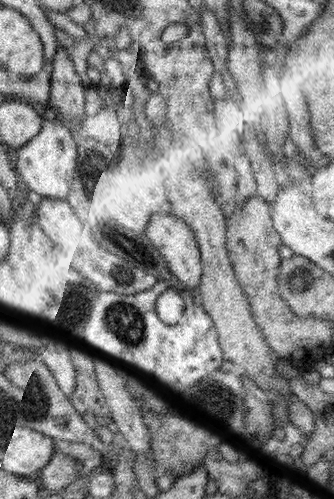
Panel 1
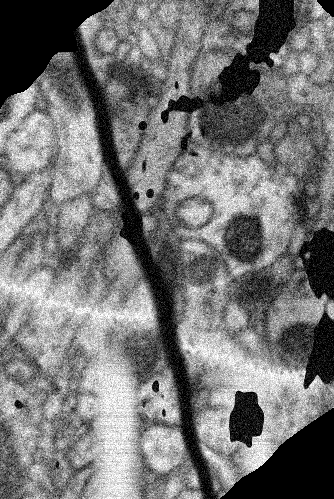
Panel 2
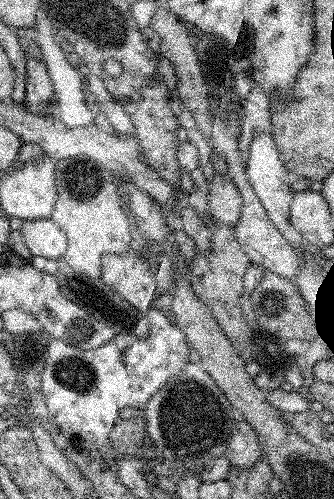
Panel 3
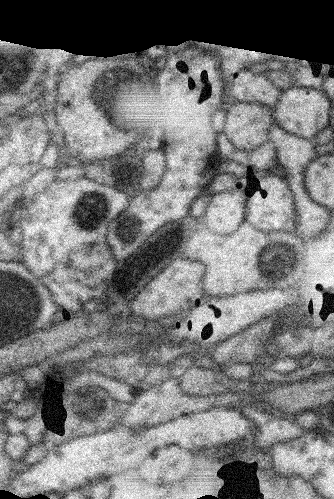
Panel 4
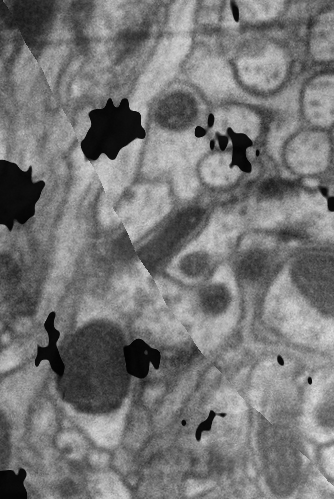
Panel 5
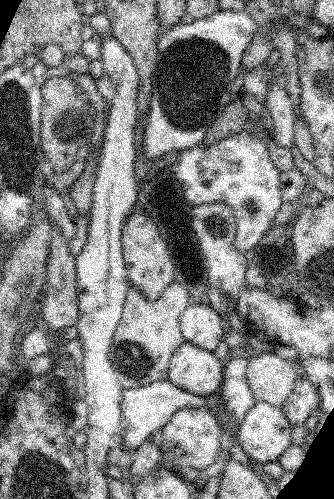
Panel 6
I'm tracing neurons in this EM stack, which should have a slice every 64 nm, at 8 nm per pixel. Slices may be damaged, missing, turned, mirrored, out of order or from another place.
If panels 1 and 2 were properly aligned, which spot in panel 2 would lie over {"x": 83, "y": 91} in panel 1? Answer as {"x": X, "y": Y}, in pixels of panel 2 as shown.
{"x": 89, "y": 419}

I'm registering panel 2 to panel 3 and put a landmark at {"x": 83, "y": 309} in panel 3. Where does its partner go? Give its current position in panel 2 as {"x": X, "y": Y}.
{"x": 181, "y": 282}

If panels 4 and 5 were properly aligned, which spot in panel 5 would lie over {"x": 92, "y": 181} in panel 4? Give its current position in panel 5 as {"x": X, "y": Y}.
{"x": 240, "y": 303}

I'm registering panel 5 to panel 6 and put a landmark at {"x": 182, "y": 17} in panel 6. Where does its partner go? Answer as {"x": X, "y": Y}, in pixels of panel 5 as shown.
{"x": 58, "y": 421}

